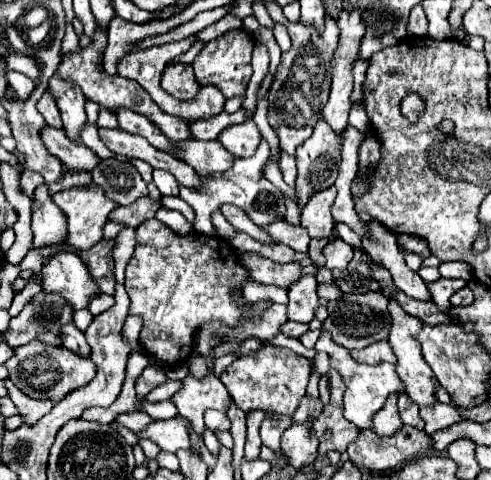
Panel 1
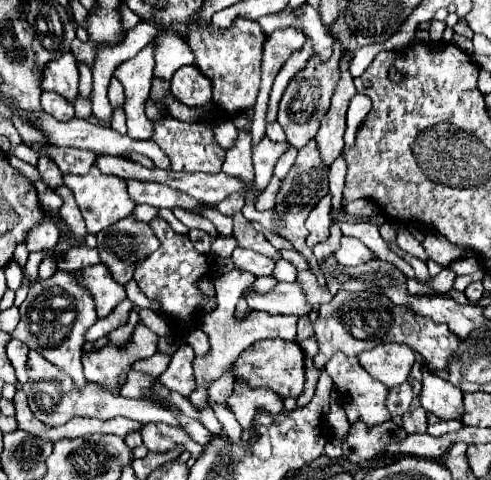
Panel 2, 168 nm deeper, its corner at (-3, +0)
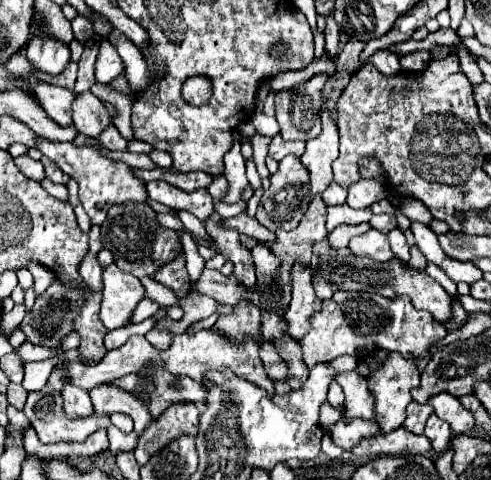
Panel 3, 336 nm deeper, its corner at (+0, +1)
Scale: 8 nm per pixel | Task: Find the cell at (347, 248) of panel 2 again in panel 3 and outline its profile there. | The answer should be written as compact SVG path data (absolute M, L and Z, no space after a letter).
M370 229L364 235L352 237L348 243L348 249L354 255L366 255L366 257L372 257L374 261L388 261L394 257L394 253L390 251L388 237L376 229Z

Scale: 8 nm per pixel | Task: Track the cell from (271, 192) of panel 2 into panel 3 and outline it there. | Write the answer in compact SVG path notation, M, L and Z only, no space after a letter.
M258 133L252 137L254 163L256 163L256 167L258 167L260 177L270 177L268 167L266 167L266 163L264 163L264 159L266 159L266 155L268 155L268 143L270 143L270 139L268 139L268 137L262 137L262 135L258 135Z

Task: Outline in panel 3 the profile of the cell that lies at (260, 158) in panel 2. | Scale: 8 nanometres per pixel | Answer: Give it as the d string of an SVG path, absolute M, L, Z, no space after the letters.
M276 135L270 143L268 155L274 157L276 161L282 161L290 153L296 153L300 157L304 153L304 141L284 141L280 135Z

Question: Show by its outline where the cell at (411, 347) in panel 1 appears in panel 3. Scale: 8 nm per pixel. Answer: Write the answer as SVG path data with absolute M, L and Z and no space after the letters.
M438 393L438 395L432 395L428 399L428 403L434 407L434 413L440 419L450 423L450 427L456 435L464 435L464 433L472 431L472 427L474 427L472 413L458 401L458 397L454 397L450 393Z

